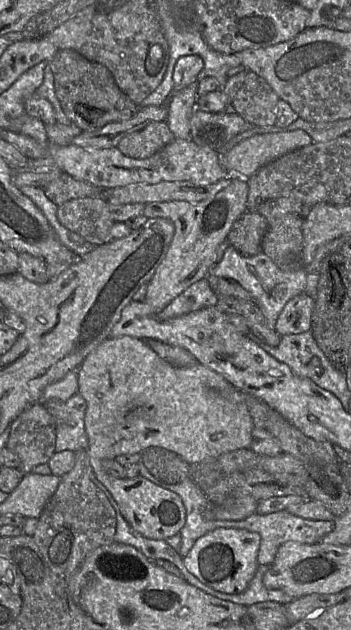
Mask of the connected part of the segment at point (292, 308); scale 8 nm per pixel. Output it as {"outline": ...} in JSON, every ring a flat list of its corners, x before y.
{"outline":[[306,293,291,298,282,308,274,331,282,336,300,334,310,330,313,306,313,298]]}

